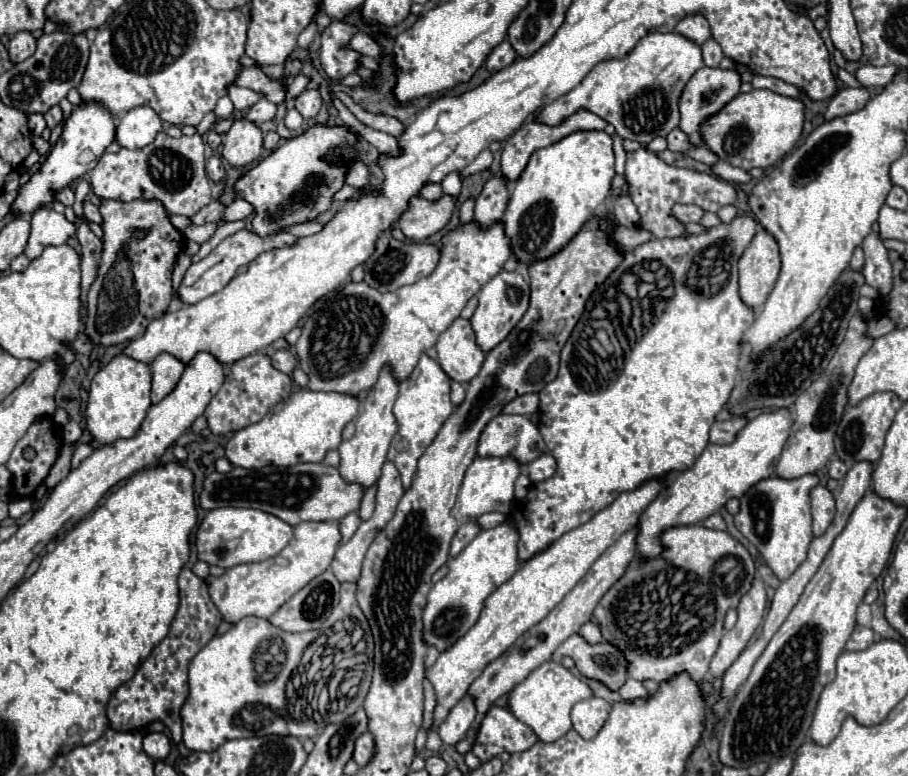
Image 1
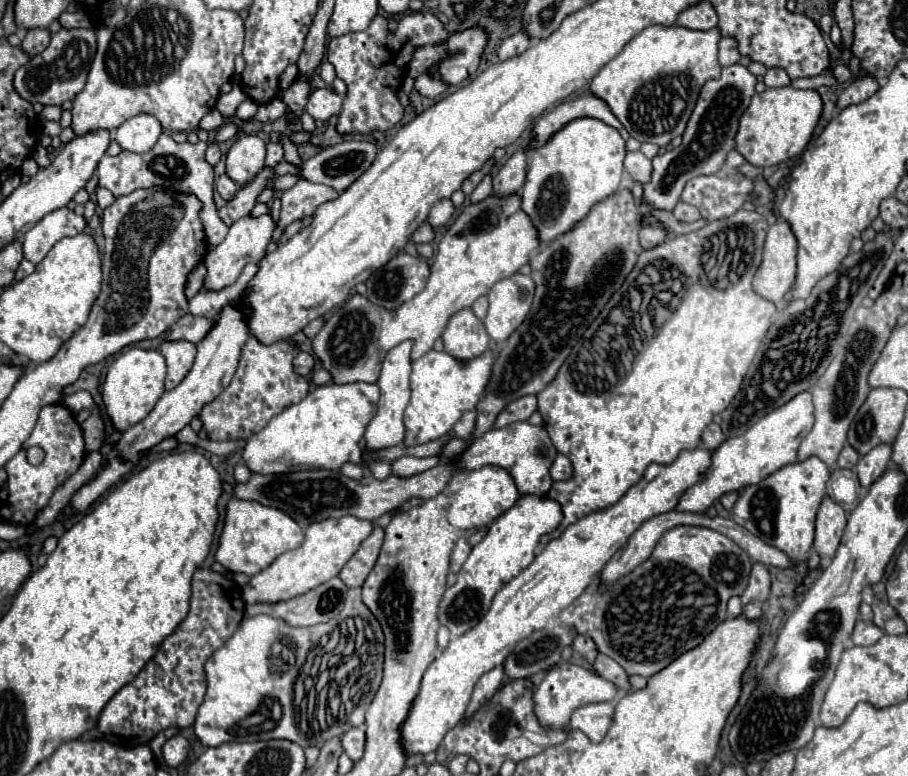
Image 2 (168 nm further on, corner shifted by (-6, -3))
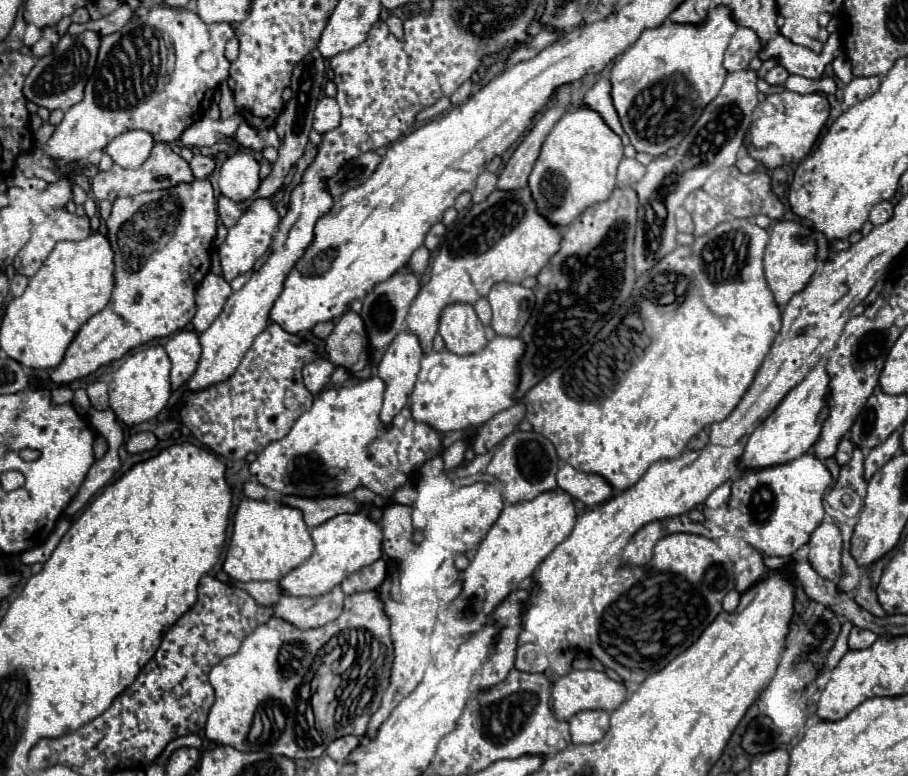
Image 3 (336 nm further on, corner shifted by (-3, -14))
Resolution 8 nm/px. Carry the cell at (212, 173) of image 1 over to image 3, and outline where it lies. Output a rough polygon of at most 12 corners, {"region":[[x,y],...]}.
{"region":[[219,197],[217,211],[225,227],[241,217],[241,205]]}

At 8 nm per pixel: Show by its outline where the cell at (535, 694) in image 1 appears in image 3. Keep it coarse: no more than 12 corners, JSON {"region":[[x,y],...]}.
{"region":[[603,671],[557,677],[551,701],[557,719],[587,709],[617,709],[625,683]]}

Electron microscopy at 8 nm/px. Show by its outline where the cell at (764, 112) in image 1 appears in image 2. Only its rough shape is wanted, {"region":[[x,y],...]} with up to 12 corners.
{"region":[[816,90],[754,94],[736,152],[760,168],[806,148],[822,112]]}

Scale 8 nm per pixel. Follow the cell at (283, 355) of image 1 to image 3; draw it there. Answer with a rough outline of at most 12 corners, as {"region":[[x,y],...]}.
{"region":[[317,359],[303,367],[305,387],[317,395],[329,383],[333,363]]}

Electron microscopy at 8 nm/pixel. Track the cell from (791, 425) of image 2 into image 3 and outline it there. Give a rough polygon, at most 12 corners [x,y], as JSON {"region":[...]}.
{"region":[[819,361],[753,431],[739,469],[789,463],[829,417]]}

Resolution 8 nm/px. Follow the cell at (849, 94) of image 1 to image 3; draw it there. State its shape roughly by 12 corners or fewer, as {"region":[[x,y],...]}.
{"region":[[853,77],[843,87],[843,105],[867,99],[877,91],[881,77]]}

